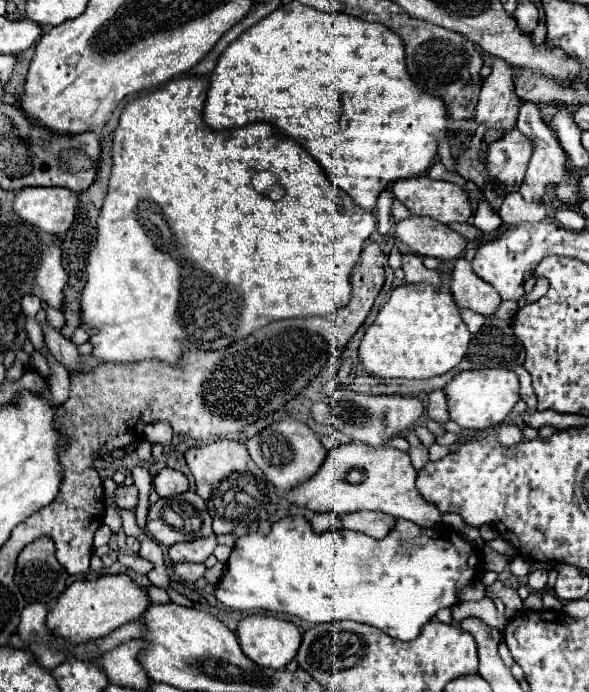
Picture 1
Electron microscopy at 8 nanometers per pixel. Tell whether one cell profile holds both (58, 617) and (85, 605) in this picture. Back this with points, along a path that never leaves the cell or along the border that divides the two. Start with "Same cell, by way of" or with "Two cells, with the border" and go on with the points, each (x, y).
Same cell, by way of (65, 606)

